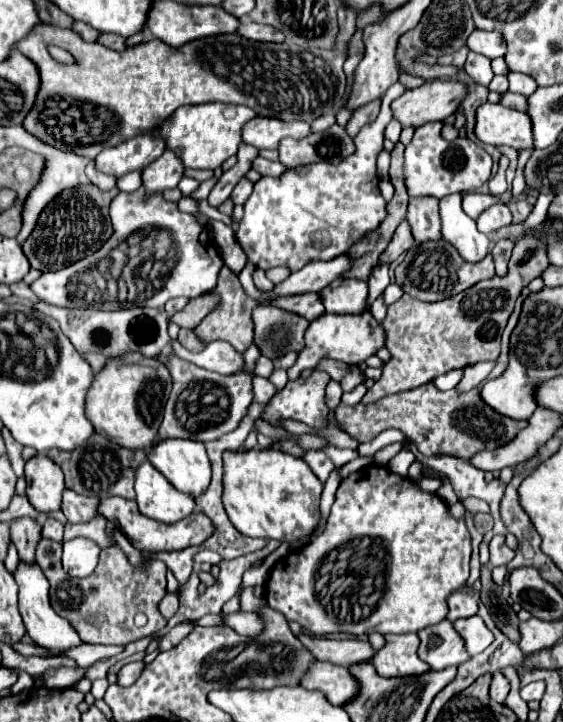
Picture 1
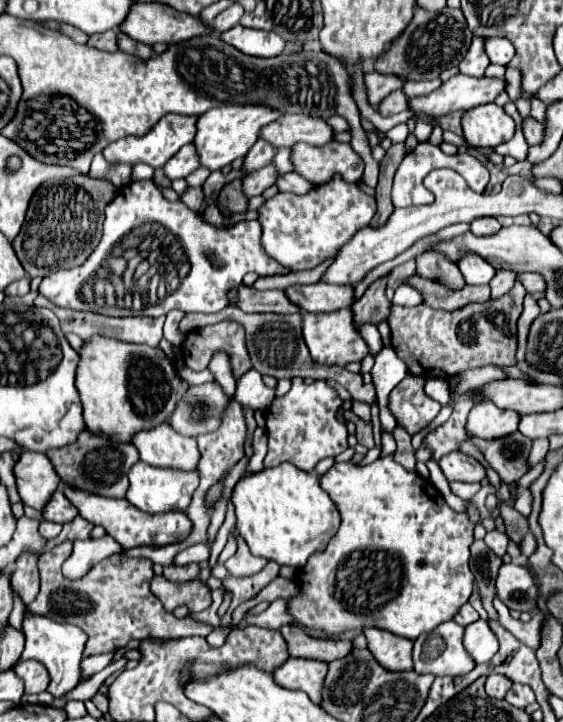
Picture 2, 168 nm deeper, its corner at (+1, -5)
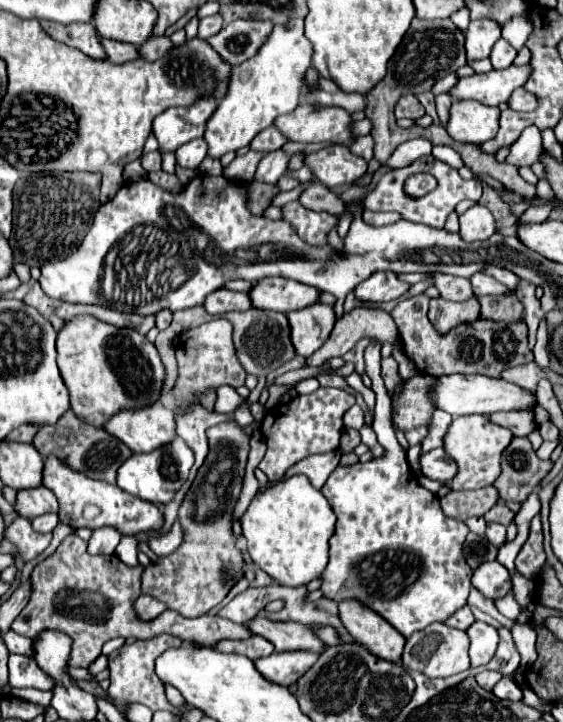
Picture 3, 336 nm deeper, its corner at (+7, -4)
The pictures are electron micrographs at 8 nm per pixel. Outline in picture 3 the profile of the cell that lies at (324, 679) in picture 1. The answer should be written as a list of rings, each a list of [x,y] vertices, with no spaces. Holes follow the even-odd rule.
[[[313,651],[271,653],[267,657],[257,659],[255,667],[265,679],[283,687],[291,687],[301,675],[305,675],[305,671],[309,671],[309,667],[313,667],[317,657],[319,655]]]

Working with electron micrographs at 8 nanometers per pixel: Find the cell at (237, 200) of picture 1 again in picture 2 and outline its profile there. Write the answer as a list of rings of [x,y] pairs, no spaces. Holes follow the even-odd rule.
[[[269,162],[267,166],[251,172],[251,176],[243,178],[243,192],[245,192],[245,196],[251,198],[251,196],[263,194],[269,186],[275,184],[277,176],[279,176],[279,172],[277,172],[277,168],[275,168],[273,162]]]

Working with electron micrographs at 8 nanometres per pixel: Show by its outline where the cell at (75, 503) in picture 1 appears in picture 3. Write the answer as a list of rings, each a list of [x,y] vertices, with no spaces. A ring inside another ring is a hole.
[[[37,487],[37,489],[27,489],[27,491],[17,493],[15,511],[21,517],[35,519],[43,513],[57,513],[59,503],[57,503],[57,497],[53,495],[53,491],[49,491],[47,487]]]

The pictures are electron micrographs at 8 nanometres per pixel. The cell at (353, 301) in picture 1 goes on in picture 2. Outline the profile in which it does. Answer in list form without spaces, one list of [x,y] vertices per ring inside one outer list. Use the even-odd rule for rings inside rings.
[[[317,282],[311,286],[295,284],[287,288],[285,294],[295,306],[299,306],[305,312],[335,312],[353,304],[351,286],[335,286],[327,282]]]

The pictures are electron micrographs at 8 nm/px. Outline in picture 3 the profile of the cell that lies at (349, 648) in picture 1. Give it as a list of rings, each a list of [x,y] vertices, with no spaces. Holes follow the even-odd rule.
[[[253,619],[249,621],[253,633],[263,635],[267,641],[275,645],[277,653],[285,651],[325,651],[325,643],[315,635],[315,631],[303,623],[293,621],[269,621],[269,619]]]

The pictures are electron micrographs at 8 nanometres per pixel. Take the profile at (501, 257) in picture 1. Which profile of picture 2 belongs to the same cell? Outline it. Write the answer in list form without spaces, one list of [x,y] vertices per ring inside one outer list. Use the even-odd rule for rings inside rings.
[[[497,270],[495,278],[489,284],[491,286],[491,298],[497,300],[497,298],[505,296],[513,288],[513,284],[515,284],[515,272],[499,272]]]

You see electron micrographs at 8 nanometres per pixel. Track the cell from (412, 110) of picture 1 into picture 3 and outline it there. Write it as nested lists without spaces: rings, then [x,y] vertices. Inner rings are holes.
[[[529,65],[523,67],[507,67],[501,71],[489,71],[489,73],[475,73],[471,77],[461,77],[457,87],[449,91],[453,99],[475,99],[485,105],[499,105],[509,99],[513,89],[523,87],[531,73]]]

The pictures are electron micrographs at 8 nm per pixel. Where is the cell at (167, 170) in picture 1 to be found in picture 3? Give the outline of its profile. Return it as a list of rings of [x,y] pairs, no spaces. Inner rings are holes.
[[[193,139],[175,151],[177,165],[187,167],[187,169],[197,169],[201,165],[201,161],[205,159],[205,155],[207,155],[205,139]]]

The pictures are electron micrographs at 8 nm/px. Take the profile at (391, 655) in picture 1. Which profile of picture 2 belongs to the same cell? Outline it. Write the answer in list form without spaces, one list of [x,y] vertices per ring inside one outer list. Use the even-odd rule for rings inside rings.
[[[363,628],[363,634],[367,638],[367,648],[383,664],[383,668],[391,670],[411,670],[411,650],[413,650],[413,640],[395,636],[387,630],[381,628]]]

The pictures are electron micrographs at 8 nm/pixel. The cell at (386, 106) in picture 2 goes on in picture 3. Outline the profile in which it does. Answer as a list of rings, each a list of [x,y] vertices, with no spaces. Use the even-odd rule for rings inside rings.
[[[403,95],[399,101],[397,101],[397,107],[395,107],[395,117],[409,117],[409,119],[417,119],[425,115],[425,109],[423,105],[413,97],[413,95]]]

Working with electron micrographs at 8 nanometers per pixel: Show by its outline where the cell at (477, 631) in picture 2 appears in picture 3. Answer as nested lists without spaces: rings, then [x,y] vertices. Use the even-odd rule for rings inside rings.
[[[475,621],[469,629],[467,635],[471,639],[471,647],[469,647],[469,657],[471,657],[471,667],[479,667],[489,663],[489,659],[495,655],[497,643],[499,643],[499,635],[497,629],[483,623],[483,621]]]

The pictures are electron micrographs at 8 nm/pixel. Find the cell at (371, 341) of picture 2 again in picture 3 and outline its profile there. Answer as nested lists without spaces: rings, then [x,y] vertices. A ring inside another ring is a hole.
[[[369,343],[363,357],[365,371],[371,377],[371,389],[377,395],[373,431],[377,433],[379,443],[385,447],[385,453],[367,463],[359,461],[355,465],[339,465],[321,487],[321,493],[337,515],[337,527],[329,539],[329,563],[319,575],[321,591],[325,599],[333,599],[337,603],[349,599],[361,601],[361,605],[389,621],[403,637],[411,637],[415,631],[421,631],[435,621],[447,621],[447,617],[467,603],[473,571],[463,557],[463,543],[469,529],[463,521],[443,515],[437,495],[427,491],[417,481],[417,475],[407,463],[405,451],[399,445],[391,425],[391,397],[381,379],[381,343]]]

